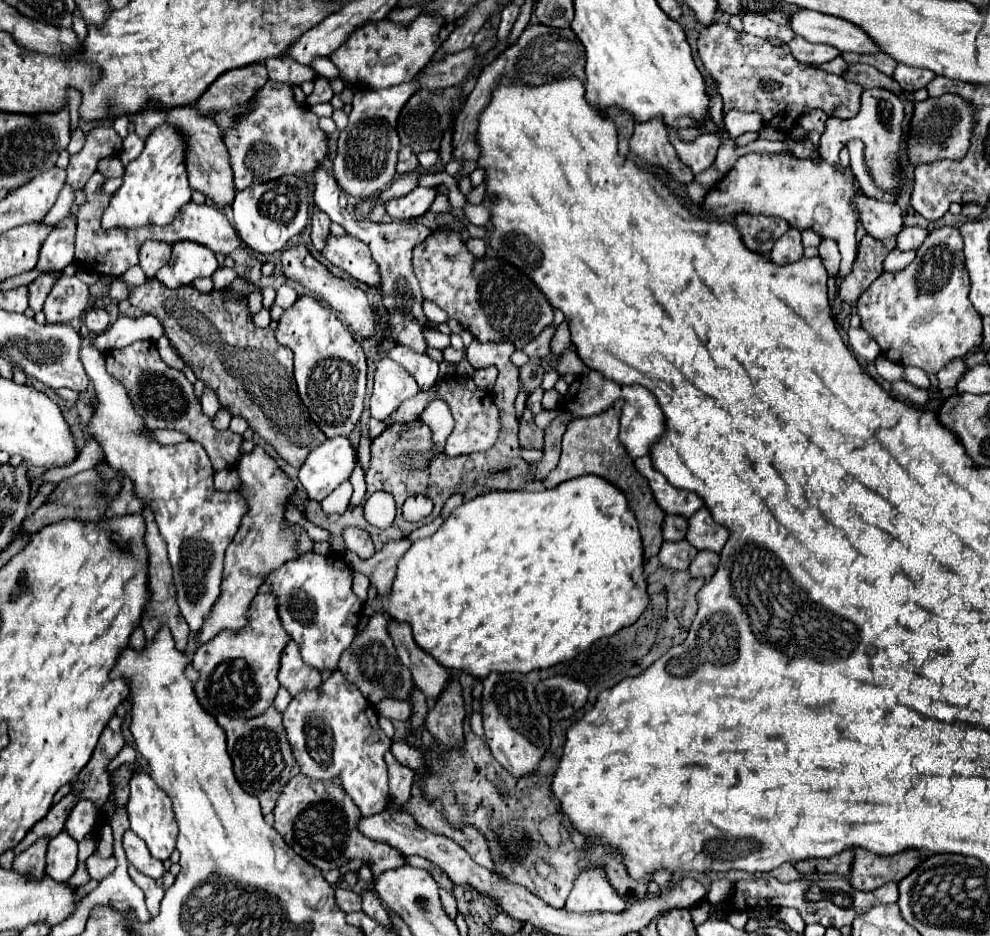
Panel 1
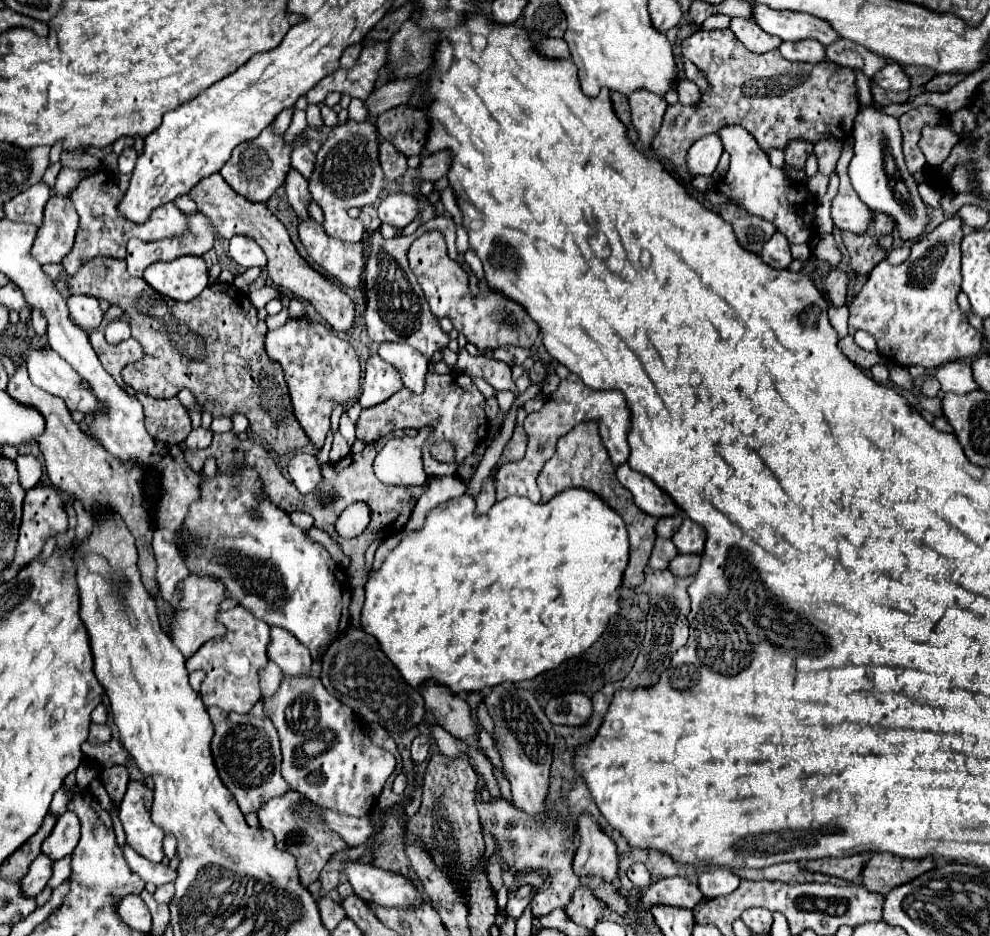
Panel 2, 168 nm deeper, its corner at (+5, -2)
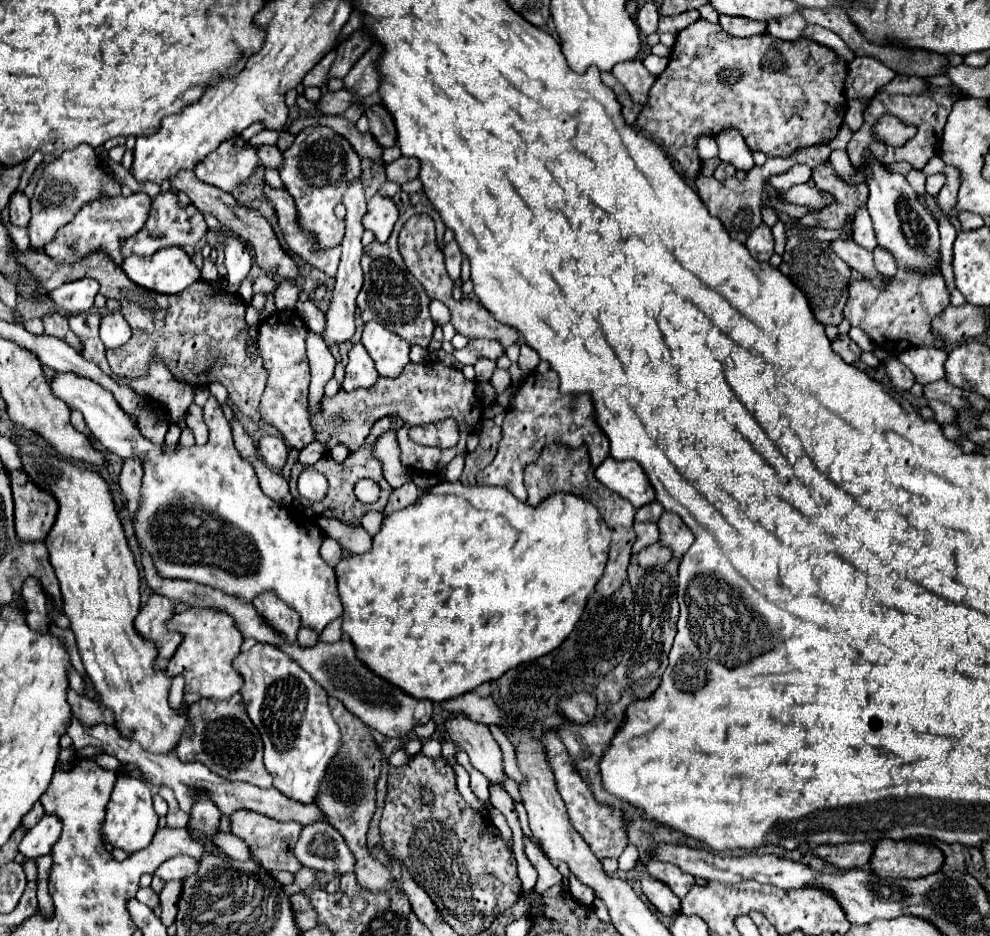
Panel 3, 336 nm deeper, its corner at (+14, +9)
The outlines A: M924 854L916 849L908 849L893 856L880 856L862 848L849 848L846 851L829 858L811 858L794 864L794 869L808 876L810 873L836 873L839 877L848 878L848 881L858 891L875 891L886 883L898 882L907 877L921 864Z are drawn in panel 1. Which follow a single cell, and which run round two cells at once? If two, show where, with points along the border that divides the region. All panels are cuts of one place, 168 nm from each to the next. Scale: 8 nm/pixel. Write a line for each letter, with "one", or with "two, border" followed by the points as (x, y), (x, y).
A: two, border (852, 848), (853, 860), (848, 878)

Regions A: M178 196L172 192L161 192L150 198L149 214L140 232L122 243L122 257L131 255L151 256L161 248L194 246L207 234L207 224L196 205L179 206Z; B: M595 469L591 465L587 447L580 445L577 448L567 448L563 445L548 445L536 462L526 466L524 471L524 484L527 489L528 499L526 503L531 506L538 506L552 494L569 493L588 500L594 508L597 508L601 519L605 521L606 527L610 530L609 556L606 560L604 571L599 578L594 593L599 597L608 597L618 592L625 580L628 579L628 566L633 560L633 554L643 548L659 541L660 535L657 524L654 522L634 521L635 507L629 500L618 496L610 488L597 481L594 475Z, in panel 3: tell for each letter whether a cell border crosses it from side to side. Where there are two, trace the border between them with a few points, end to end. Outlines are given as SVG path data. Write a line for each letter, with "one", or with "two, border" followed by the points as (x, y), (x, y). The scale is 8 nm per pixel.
A: one
B: two, border (634, 521), (632, 528), (635, 539), (631, 546), (633, 553)

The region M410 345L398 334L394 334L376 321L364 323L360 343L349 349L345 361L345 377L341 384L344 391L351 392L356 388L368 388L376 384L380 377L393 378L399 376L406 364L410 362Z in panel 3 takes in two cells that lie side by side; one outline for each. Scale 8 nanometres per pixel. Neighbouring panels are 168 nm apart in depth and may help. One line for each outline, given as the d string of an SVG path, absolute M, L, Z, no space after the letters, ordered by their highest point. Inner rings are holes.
M376 321L364 323L360 343L371 356L380 377L397 377L410 362L407 340Z
M361 343L349 349L348 359L345 361L345 377L341 384L344 391L351 392L356 388L368 388L376 384L380 378L375 369L375 363Z

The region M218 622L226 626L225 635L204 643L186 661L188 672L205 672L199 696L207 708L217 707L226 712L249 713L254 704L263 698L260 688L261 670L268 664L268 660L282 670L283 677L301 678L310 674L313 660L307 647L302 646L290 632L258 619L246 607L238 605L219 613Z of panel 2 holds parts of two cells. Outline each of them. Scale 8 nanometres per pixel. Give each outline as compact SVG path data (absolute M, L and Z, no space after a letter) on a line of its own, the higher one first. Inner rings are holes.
M242 605L219 613L218 622L226 626L225 635L204 643L187 658L187 671L204 670L205 677L200 686L199 696L207 708L217 707L226 712L249 713L254 704L263 698L260 688L261 670L269 660L267 648L271 641L271 626Z
M271 626L270 643L267 648L269 661L274 662L283 677L301 678L308 676L312 667L312 657L307 647L302 646L294 635L281 628Z

